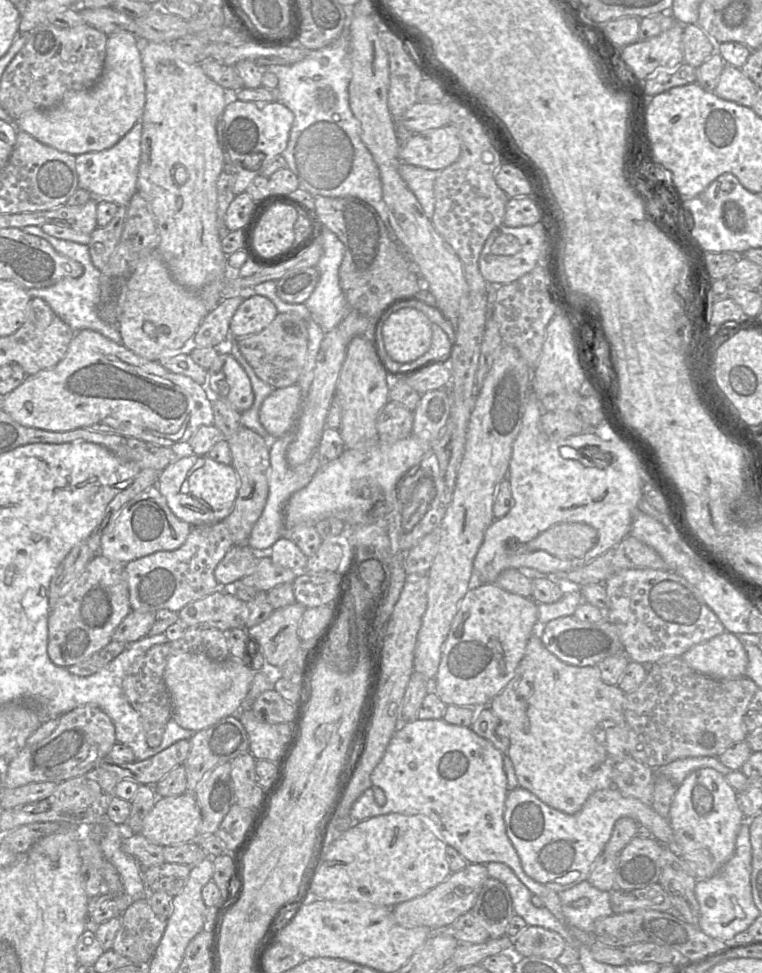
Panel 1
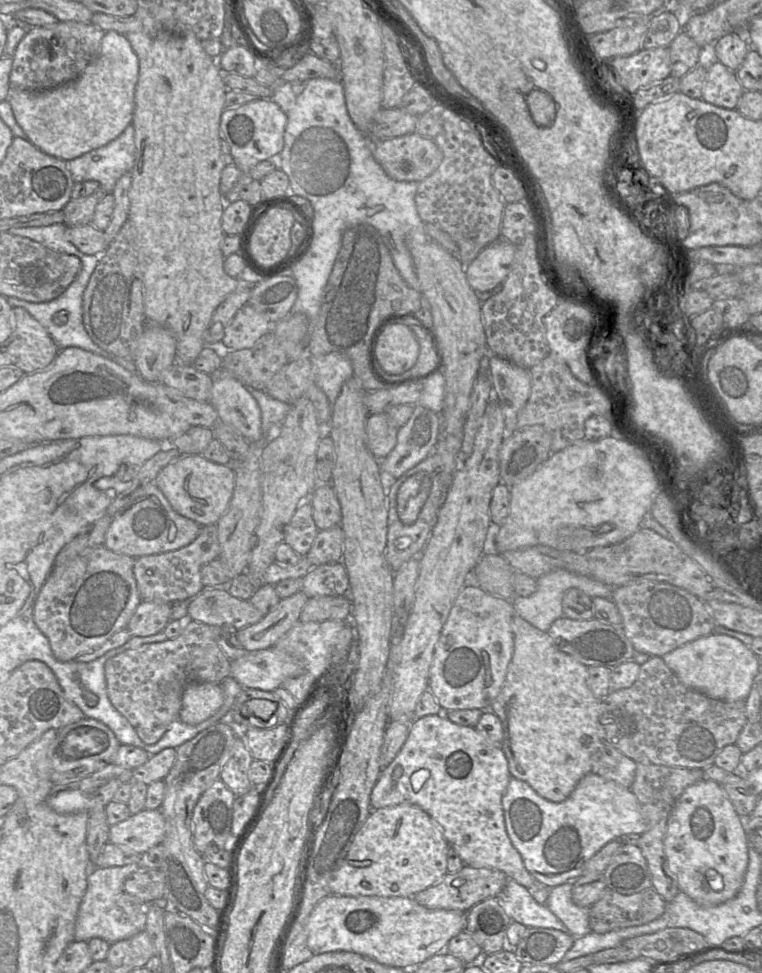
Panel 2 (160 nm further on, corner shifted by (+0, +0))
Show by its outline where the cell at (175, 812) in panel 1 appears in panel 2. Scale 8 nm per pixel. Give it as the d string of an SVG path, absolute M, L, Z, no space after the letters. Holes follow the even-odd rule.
M144 809L110 826L109 843L144 853L160 845L165 838L166 822L160 809Z

